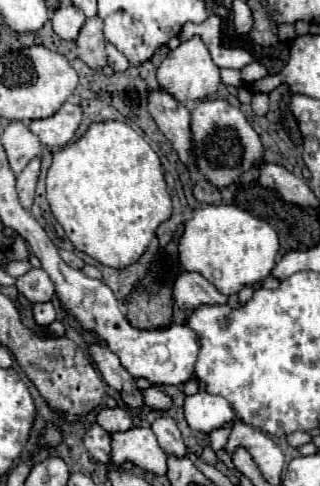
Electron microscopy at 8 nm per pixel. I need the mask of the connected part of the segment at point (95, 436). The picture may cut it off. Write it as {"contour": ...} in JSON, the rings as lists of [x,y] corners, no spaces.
{"contour":[[[88,425],[88,433],[86,433],[86,439],[84,439],[84,445],[86,449],[90,451],[90,455],[100,461],[100,463],[110,463],[110,447],[112,443],[112,437],[110,433],[106,433],[100,425]]]}

